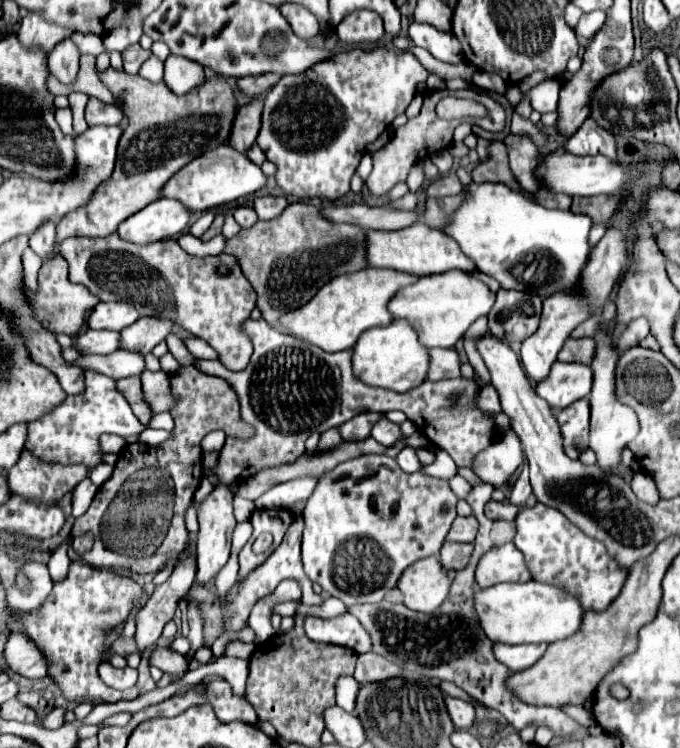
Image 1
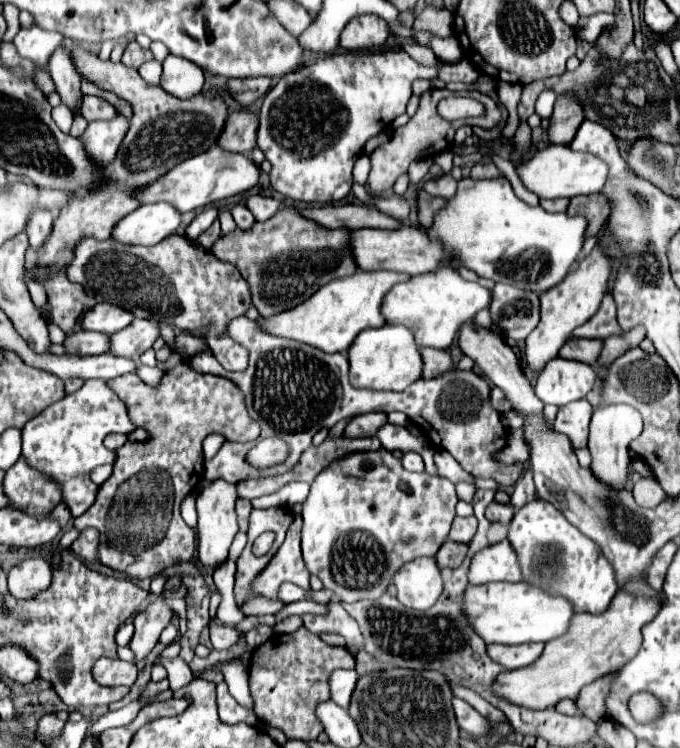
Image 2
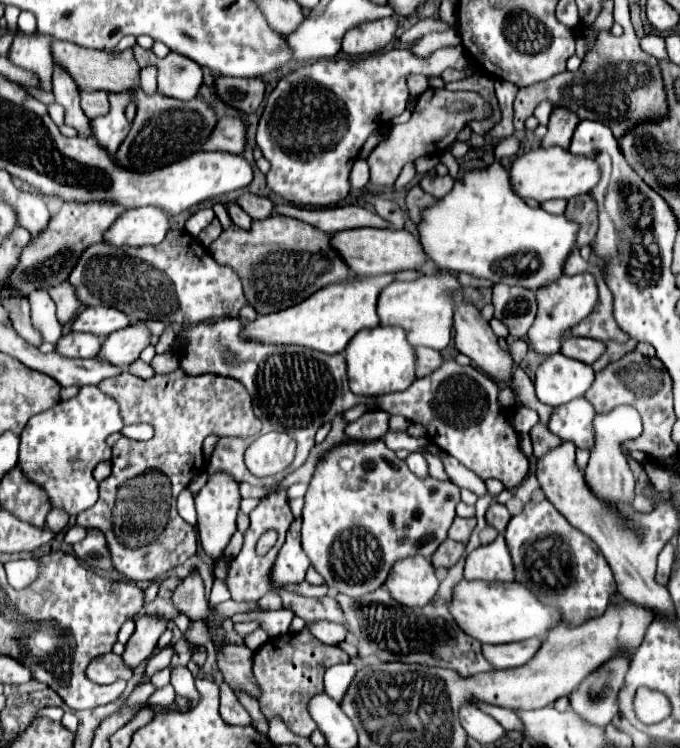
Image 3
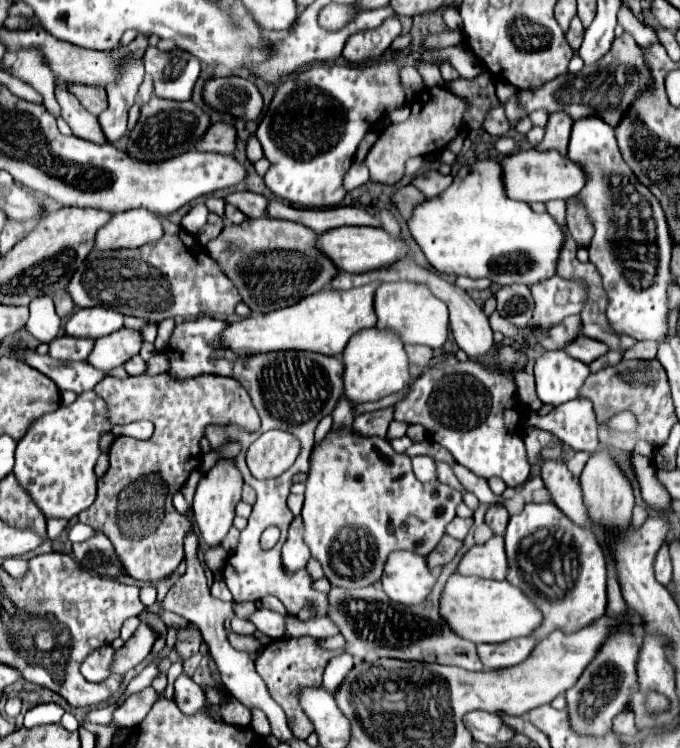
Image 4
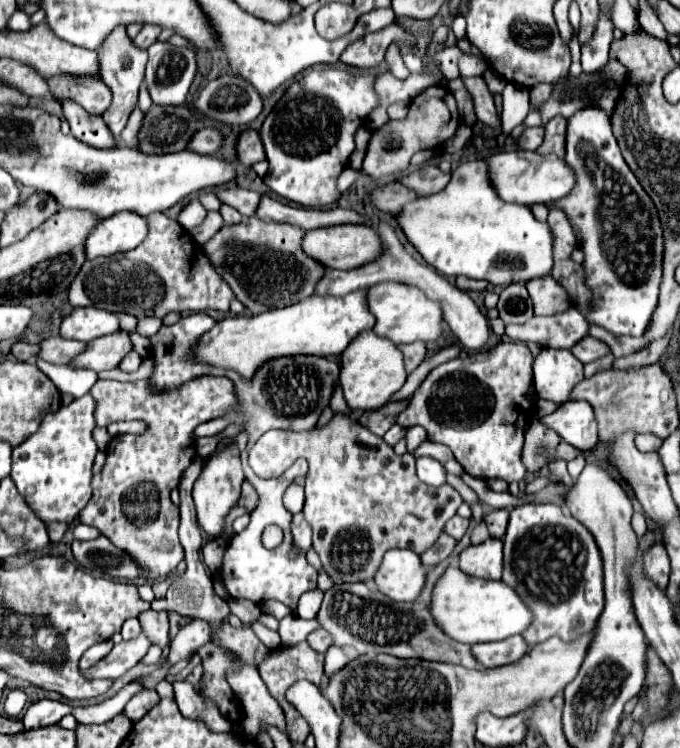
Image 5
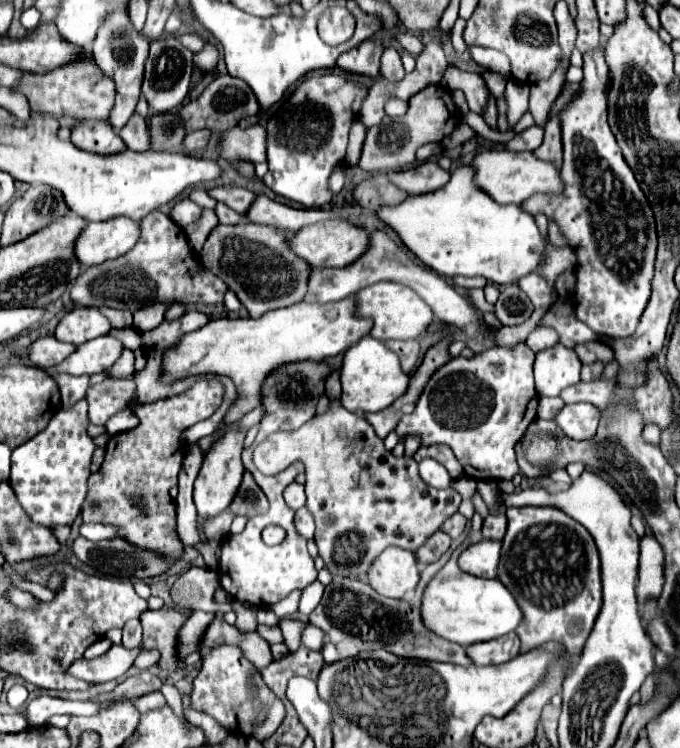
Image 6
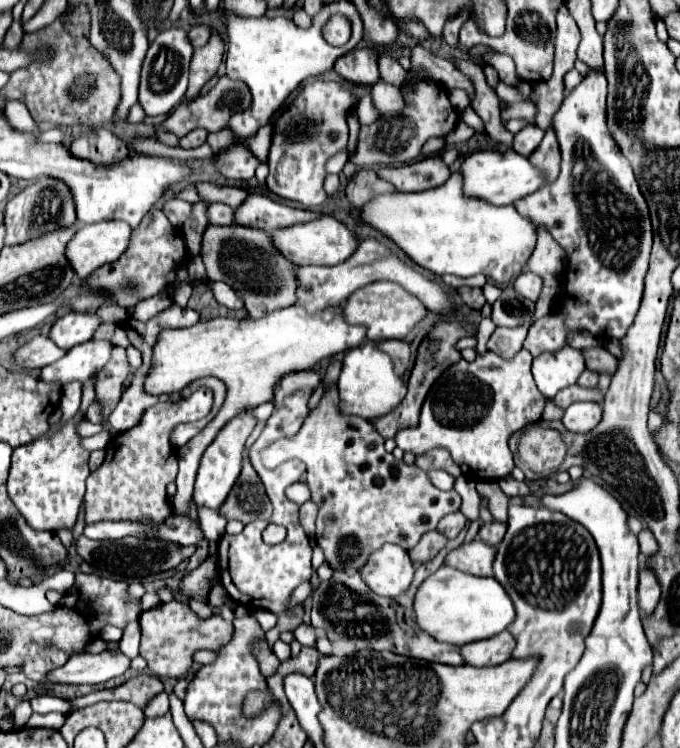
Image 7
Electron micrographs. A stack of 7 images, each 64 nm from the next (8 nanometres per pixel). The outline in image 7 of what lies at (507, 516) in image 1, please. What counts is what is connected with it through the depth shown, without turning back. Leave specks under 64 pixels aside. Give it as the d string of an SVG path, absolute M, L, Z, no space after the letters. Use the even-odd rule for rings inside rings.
M498 520L482 524L482 528L478 532L480 540L484 540L486 544L500 544L500 540L504 538L504 534L506 534L506 524L498 522Z

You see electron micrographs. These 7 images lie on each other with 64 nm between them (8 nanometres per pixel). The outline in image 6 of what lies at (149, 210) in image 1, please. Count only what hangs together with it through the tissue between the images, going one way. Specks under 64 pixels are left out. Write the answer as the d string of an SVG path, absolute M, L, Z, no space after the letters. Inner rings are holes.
M116 216L104 222L92 222L76 242L76 256L82 266L102 264L132 250L140 238L140 222L128 216Z

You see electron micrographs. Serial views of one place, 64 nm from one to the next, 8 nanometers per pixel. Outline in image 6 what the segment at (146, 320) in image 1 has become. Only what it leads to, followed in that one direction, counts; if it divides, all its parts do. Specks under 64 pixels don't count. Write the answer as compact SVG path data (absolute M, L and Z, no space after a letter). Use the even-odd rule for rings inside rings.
M100 336L96 340L90 340L88 344L82 344L76 348L64 364L58 364L56 368L46 368L46 372L68 372L74 376L80 374L96 374L108 370L122 354L124 344L114 336Z

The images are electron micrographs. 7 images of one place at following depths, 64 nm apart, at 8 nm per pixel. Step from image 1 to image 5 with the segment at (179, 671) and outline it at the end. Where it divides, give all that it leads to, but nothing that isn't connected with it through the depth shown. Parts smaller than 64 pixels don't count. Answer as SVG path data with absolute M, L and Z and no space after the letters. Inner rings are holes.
M184 680L174 682L174 700L176 700L182 716L204 720L208 724L208 728L212 728L212 730L228 732L234 726L230 720L226 720L220 714L214 700L204 698L198 692L198 688L194 688L190 682L184 682Z

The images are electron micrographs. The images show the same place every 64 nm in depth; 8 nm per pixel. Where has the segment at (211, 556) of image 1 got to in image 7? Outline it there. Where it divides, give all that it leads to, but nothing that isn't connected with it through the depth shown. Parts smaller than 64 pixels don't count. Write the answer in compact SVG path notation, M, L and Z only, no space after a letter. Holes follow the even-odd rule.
M244 412L244 416L238 416L236 420L230 420L216 440L206 448L202 460L200 460L200 472L196 476L194 484L194 504L200 508L210 508L210 510L220 510L220 506L226 502L230 490L234 488L240 470L242 470L242 458L244 458L244 442L254 430L256 420L250 416L250 412Z

